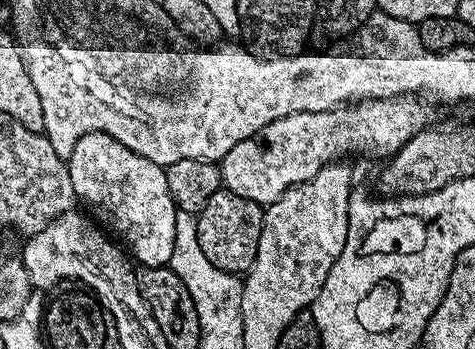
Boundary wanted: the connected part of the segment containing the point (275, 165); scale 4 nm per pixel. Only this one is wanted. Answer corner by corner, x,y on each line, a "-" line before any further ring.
397,95
394,99
363,99
346,103
334,111
319,113
291,113
271,121
258,135
247,141
239,141
231,153
219,161
224,190
239,197
268,205
287,189
315,177
319,169
329,163
346,158
348,151
357,155
374,155
381,161
388,160
413,136
430,126
420,98

